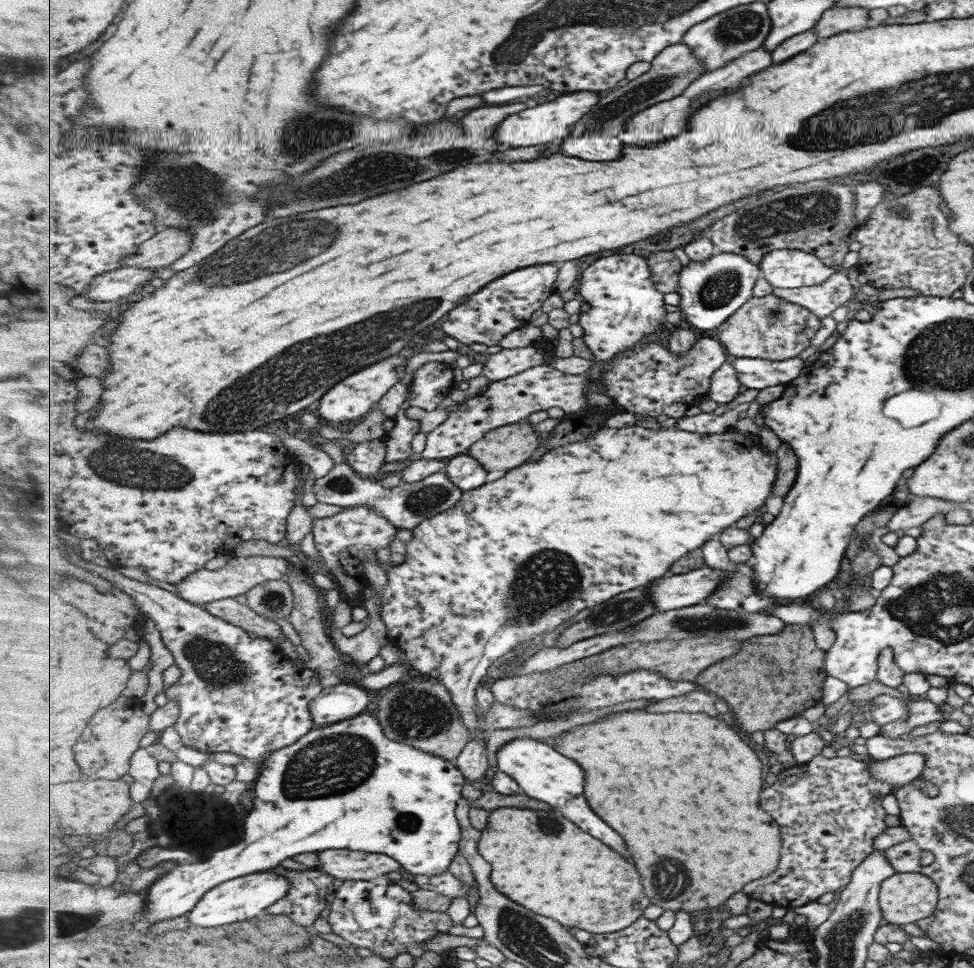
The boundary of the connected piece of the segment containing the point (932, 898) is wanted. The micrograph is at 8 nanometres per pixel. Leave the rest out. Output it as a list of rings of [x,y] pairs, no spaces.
[[[896,873],[881,882],[879,910],[884,923],[909,924],[932,914],[937,902],[935,884],[918,873]]]

